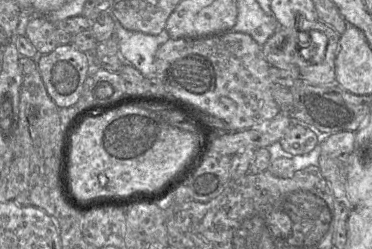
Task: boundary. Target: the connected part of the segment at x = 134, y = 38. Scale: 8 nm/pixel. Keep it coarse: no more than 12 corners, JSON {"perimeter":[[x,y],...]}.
{"perimeter":[[115,21],[122,60],[145,78],[155,72],[154,55],[170,37],[128,31]]}

